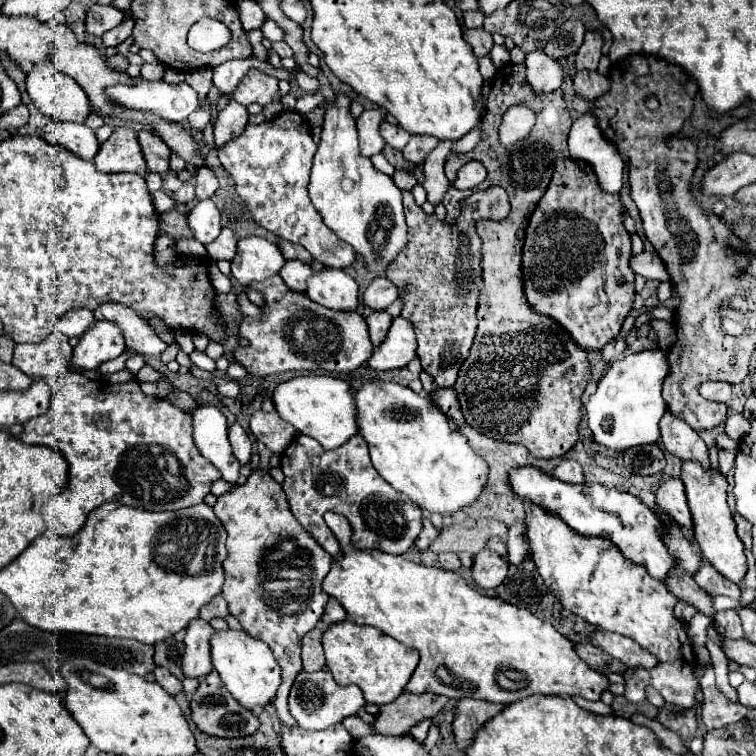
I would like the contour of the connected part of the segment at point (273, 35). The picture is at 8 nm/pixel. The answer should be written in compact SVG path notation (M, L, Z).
M266 20L266 22L264 22L262 34L264 34L264 38L268 38L270 42L282 42L282 40L284 40L284 32L282 32L280 26L274 24L272 20Z

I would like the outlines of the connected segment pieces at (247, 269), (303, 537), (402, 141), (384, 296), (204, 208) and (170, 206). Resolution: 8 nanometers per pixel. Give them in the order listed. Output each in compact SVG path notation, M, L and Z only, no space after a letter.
M258 236L244 238L238 242L238 252L232 260L232 276L248 288L250 282L278 274L284 262L286 260L276 244Z
M252 470L244 486L236 486L218 496L214 512L228 532L228 558L224 562L226 582L222 596L228 602L230 614L238 618L252 638L268 644L282 666L282 686L278 688L274 706L282 724L294 726L294 718L286 712L286 698L294 678L302 670L302 636L316 628L328 602L322 580L332 566L332 556L290 514L282 486L268 470Z
M382 122L380 126L380 136L384 138L384 142L388 146L392 146L394 150L402 150L406 144L408 144L408 138L410 134L406 134L398 124L388 124L388 122Z
M378 276L364 292L364 304L372 310L384 310L388 308L398 296L398 288L388 280L388 276Z
M212 200L198 202L192 208L192 212L188 216L188 222L190 222L190 228L194 230L196 240L200 240L204 246L210 244L212 240L216 240L220 230L222 230L220 212L218 212L218 208Z
M158 190L158 192L153 192L151 196L154 207L159 214L171 211L175 208L177 204L179 204L178 202L174 201L170 195L166 194L162 190Z

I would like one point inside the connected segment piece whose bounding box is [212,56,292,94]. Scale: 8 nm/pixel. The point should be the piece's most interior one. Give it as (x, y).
(226, 76)

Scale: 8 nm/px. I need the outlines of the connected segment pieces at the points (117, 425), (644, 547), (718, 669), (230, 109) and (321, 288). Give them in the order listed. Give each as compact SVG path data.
M54 332L50 334L50 338L46 338L46 342L40 342L40 344L16 344L14 348L14 360L12 364L16 368L20 368L24 374L28 374L30 378L44 378L50 386L50 390L56 390L50 398L50 408L46 414L38 416L38 418L32 418L30 422L24 424L24 432L20 436L20 440L24 444L36 444L36 446L50 446L54 450L58 450L66 460L68 460L68 488L58 494L56 498L50 500L50 504L46 504L42 508L44 512L44 520L48 524L48 530L58 534L58 536L74 536L76 532L82 530L84 522L86 522L86 516L90 514L90 510L102 506L104 502L122 502L126 506L134 506L134 508L142 508L142 510L150 510L150 512L166 512L166 510L180 510L180 508L188 508L188 506L196 506L204 500L204 496L210 492L210 484L214 480L218 480L218 470L214 470L214 466L210 464L210 460L206 460L200 450L196 448L194 444L194 438L192 438L192 416L190 412L184 412L180 410L176 404L172 404L170 400L164 400L164 398L152 398L152 396L146 396L138 382L126 382L126 384L110 384L110 382L92 382L88 380L84 374L72 374L68 370L68 360L72 358L72 346L68 344L68 336L64 336L62 332Z
M520 466L512 470L510 484L520 498L540 504L546 510L558 514L578 534L610 538L610 542L618 546L618 550L630 562L642 564L648 574L656 580L666 580L672 568L678 564L678 560L670 554L664 544L666 524L654 510L650 510L638 496L630 492L606 488L602 484L566 484L558 478L540 472L534 466Z
M708 640L706 648L708 648L710 658L712 658L712 664L714 664L718 688L724 692L726 698L730 698L732 702L738 702L738 692L728 684L728 658L726 658L726 654L722 654L722 650L712 640Z
M230 100L230 104L218 114L214 122L214 144L222 148L228 140L242 134L246 124L248 124L246 106L238 106L234 100Z
M324 268L310 278L308 298L334 312L354 312L358 308L358 284L344 270Z

